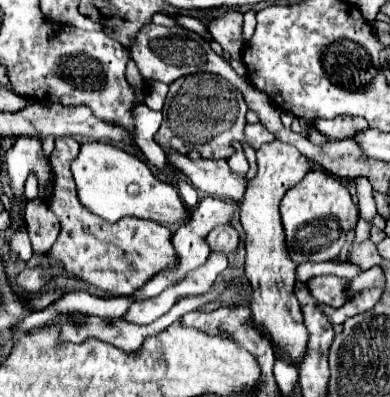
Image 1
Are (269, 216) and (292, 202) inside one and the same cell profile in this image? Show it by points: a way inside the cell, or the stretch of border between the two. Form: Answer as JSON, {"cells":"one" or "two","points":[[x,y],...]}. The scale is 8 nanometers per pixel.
{"cells":"two","points":[[297,265],[292,262],[285,245],[284,227],[282,226],[279,205],[286,192],[296,186],[296,184],[299,184],[311,170]]}

